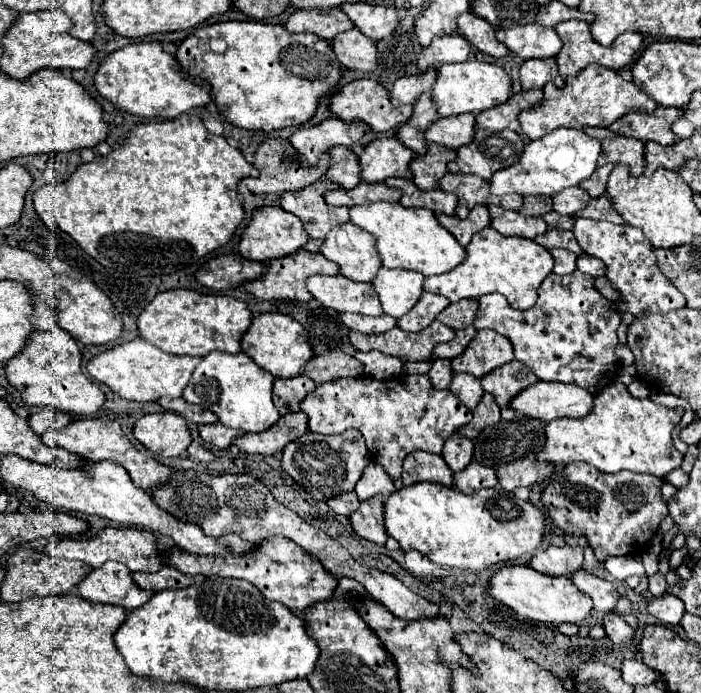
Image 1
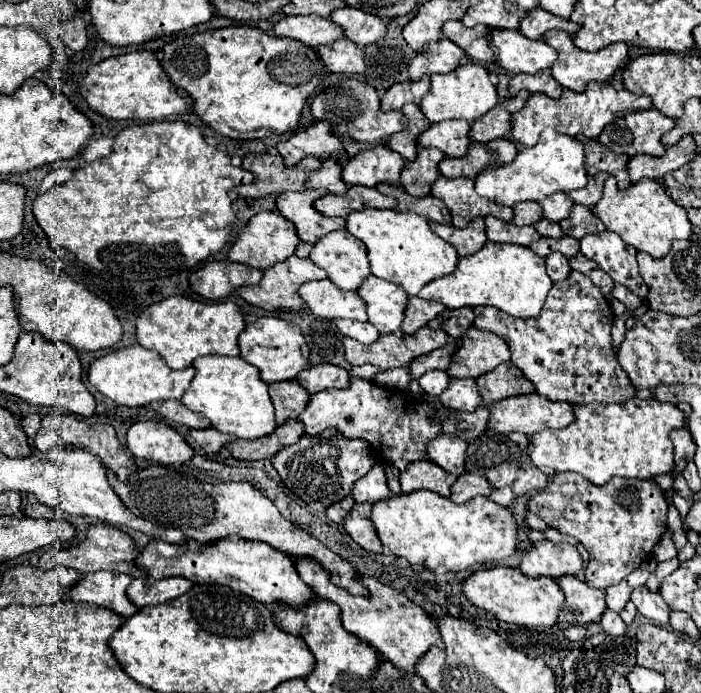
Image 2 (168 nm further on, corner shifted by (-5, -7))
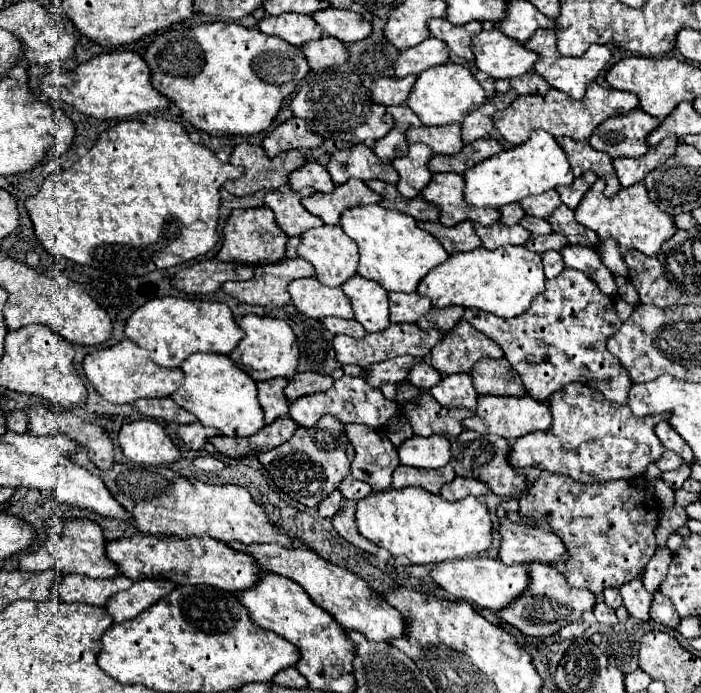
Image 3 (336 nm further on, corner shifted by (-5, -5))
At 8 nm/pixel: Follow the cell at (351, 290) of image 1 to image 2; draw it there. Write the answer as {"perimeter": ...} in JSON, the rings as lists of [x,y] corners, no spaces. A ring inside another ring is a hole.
{"perimeter":[[[328,279],[322,281],[308,281],[298,289],[298,295],[306,303],[306,307],[324,319],[354,319],[354,321],[368,321],[364,301],[356,293],[348,293],[332,285]]]}

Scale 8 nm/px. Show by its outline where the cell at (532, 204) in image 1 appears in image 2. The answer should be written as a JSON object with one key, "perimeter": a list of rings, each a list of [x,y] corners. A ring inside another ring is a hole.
{"perimeter":[[[524,201],[524,203],[518,203],[514,209],[514,219],[512,223],[516,225],[534,225],[536,221],[542,219],[542,209],[536,201]]]}

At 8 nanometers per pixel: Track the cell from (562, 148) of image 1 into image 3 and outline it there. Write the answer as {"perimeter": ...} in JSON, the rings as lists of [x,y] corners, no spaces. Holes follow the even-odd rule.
{"perimeter":[[[540,129],[532,133],[528,143],[506,149],[504,153],[488,157],[478,165],[474,165],[472,169],[468,169],[464,173],[464,181],[466,181],[464,197],[470,205],[476,205],[476,207],[486,207],[486,205],[504,207],[508,203],[522,201],[530,195],[540,195],[560,185],[572,185],[574,179],[576,177],[570,171],[570,163],[564,149],[558,145],[558,141],[550,133]]]}

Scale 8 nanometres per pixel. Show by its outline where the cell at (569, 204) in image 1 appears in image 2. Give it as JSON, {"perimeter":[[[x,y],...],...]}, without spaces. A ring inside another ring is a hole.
{"perimeter":[[[556,193],[556,195],[548,195],[546,199],[540,201],[542,207],[542,217],[548,221],[562,221],[568,217],[570,209],[572,209],[574,201],[566,195],[566,193]]]}

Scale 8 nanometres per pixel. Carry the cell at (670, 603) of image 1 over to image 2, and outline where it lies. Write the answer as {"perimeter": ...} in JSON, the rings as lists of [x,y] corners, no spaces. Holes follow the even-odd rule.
{"perimeter":[[[636,587],[632,591],[630,601],[636,605],[638,613],[642,617],[646,617],[650,623],[668,627],[668,619],[670,619],[670,607],[664,603],[660,593],[652,593],[648,587]]]}

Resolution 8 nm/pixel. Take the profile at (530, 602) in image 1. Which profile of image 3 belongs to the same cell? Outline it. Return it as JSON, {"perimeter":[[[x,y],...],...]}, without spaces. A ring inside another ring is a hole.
{"perimeter":[[[470,557],[460,561],[438,563],[430,571],[430,577],[434,579],[436,585],[440,585],[456,599],[464,599],[476,607],[486,607],[492,611],[506,609],[516,599],[520,599],[530,587],[530,575],[524,565],[504,565],[500,559],[486,559],[486,557]]]}

